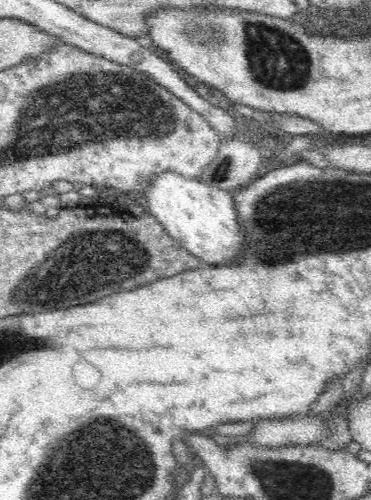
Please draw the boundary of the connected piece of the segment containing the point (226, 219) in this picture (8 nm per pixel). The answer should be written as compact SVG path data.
M175 172L152 175L142 187L145 187L141 194L146 199L146 212L154 216L188 252L208 265L237 261L237 256L242 252L243 238L232 193Z

